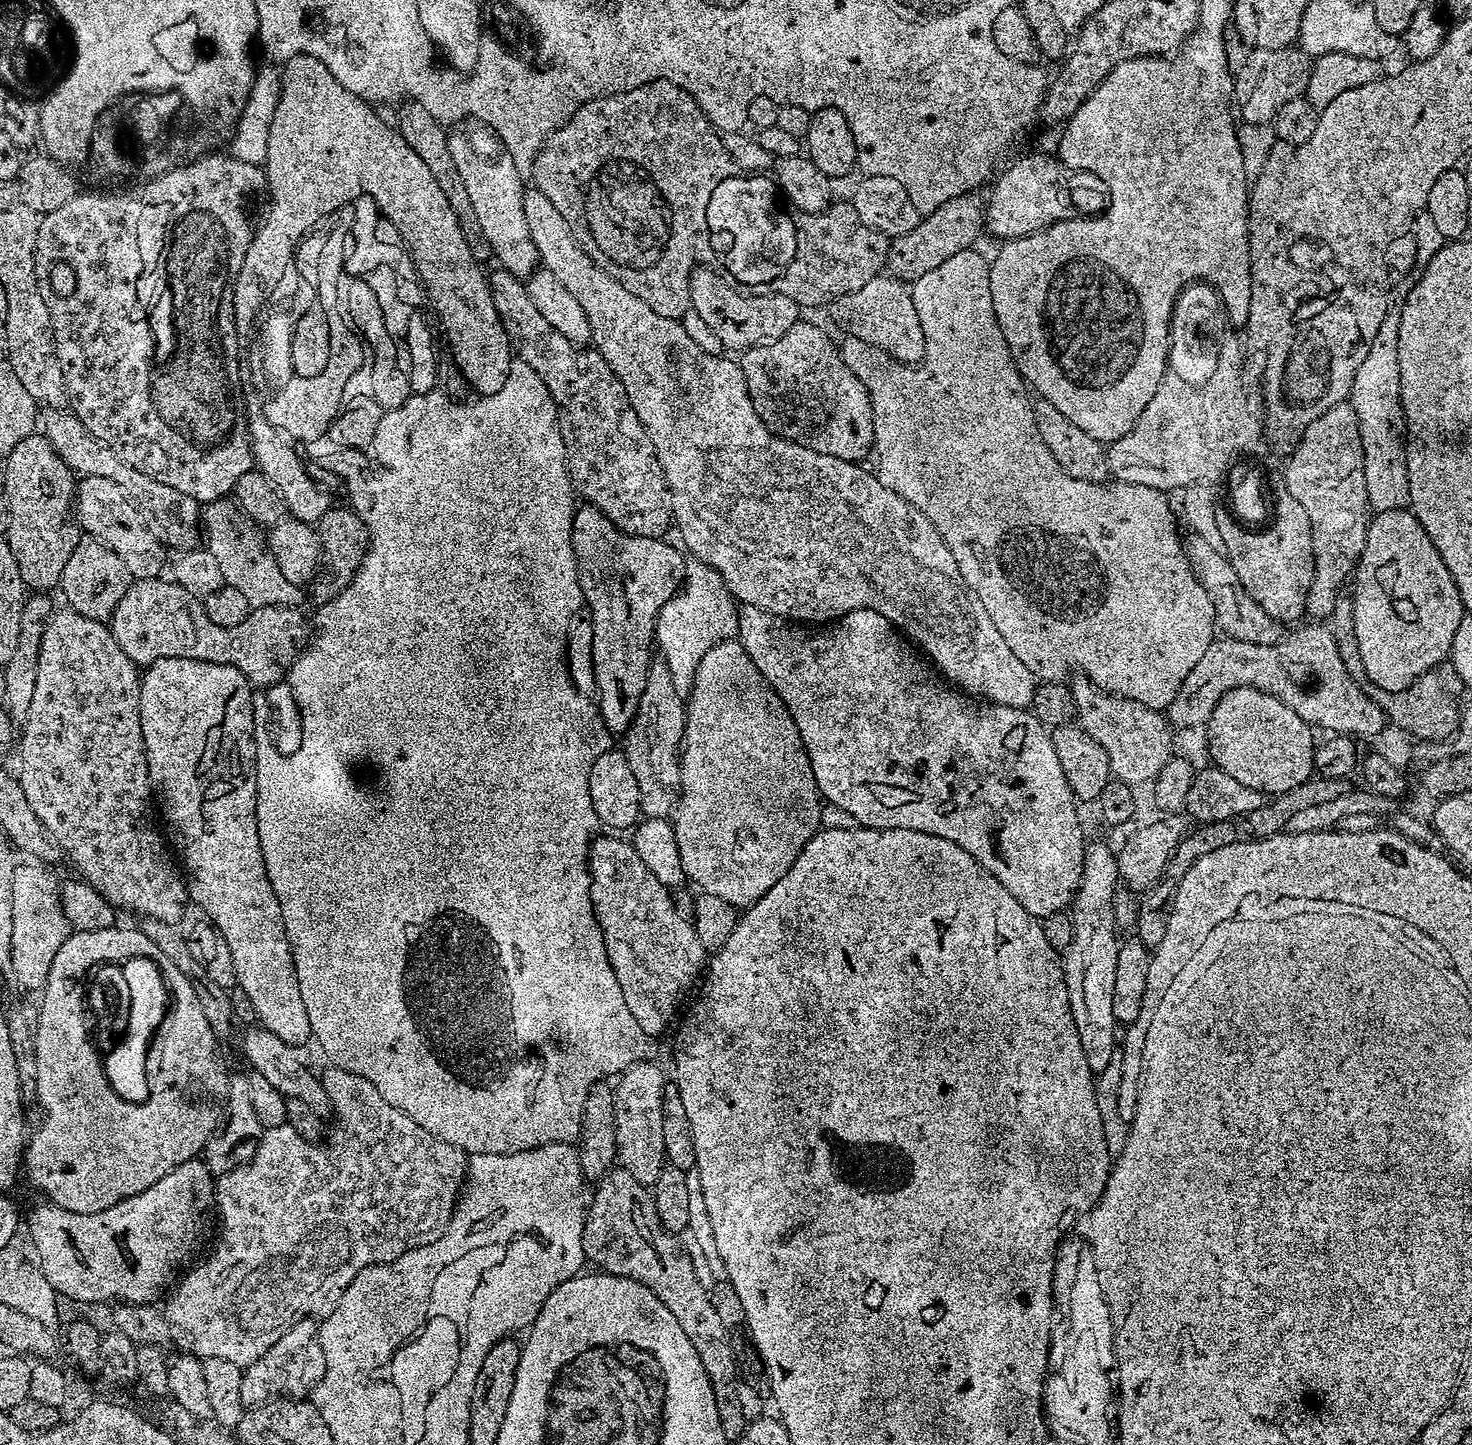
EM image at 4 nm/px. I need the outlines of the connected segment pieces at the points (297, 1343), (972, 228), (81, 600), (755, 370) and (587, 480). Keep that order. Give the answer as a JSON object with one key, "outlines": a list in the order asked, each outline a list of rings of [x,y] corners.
{"outlines":[[[[312,1318],[299,1320],[290,1330],[281,1332],[278,1342],[269,1344],[258,1356],[260,1357],[258,1357],[249,1368],[245,1367],[243,1369],[242,1402],[246,1406],[259,1406],[277,1398],[305,1397],[307,1395],[307,1393],[305,1393],[306,1388],[308,1388],[308,1390],[315,1389],[320,1379],[323,1378],[324,1371],[326,1370],[326,1358],[324,1357],[324,1351],[320,1348],[318,1324],[317,1321]]],[[[957,194],[954,198],[950,198],[946,202],[942,202],[942,206],[938,206],[938,210],[927,213],[921,219],[918,226],[914,226],[914,230],[910,230],[901,236],[893,236],[890,240],[890,269],[894,278],[902,278],[909,282],[915,282],[918,278],[922,278],[922,274],[930,274],[930,270],[934,270],[938,266],[942,266],[942,262],[946,262],[946,258],[951,258],[953,254],[958,254],[962,250],[973,247],[980,236],[980,231],[985,231],[984,208],[972,196],[964,196]]],[[[85,535],[74,546],[74,554],[70,554],[70,562],[66,562],[66,570],[62,570],[62,578],[58,585],[64,591],[67,607],[73,608],[78,614],[95,620],[111,621],[116,607],[126,594],[126,590],[134,583],[134,577],[126,570],[122,558],[114,554],[100,540]]],[[[798,322],[782,338],[768,344],[759,344],[747,349],[738,360],[738,368],[744,371],[748,383],[747,399],[760,408],[769,427],[776,429],[778,436],[788,438],[798,446],[818,450],[820,454],[830,454],[853,462],[869,459],[876,439],[874,438],[874,414],[870,394],[864,383],[844,364],[837,341],[832,341],[816,324]]],[[[584,350],[584,369],[580,372],[543,372],[540,377],[542,378],[542,382],[546,382],[546,390],[550,390],[550,398],[554,398],[556,420],[560,424],[560,433],[562,434],[564,445],[568,451],[568,473],[572,479],[573,489],[575,489],[583,499],[585,496],[585,498],[588,499],[585,501],[587,501],[591,507],[597,508],[602,514],[606,514],[606,518],[610,518],[610,522],[614,522],[620,531],[627,532],[629,536],[663,537],[665,535],[664,531],[670,528],[670,525],[673,523],[666,469],[662,466],[658,466],[658,458],[655,457],[654,452],[654,442],[649,438],[648,431],[642,426],[638,414],[634,414],[634,406],[630,402],[630,398],[626,394],[622,382],[614,374],[614,370],[610,370],[610,366],[600,357],[599,352],[595,350]]]]}

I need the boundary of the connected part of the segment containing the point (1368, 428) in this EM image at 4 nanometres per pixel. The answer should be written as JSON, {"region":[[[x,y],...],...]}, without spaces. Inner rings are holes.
{"region":[[[1388,326],[1379,332],[1370,346],[1370,354],[1354,374],[1350,403],[1358,414],[1360,445],[1364,451],[1366,498],[1373,513],[1408,508],[1410,482],[1408,481],[1408,441],[1404,422],[1404,407],[1400,397],[1400,371],[1398,370],[1398,334]]]}

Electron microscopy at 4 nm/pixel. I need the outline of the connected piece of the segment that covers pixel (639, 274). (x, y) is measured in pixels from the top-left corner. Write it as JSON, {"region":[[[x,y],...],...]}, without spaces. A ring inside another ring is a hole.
{"region":[[[655,80],[654,82],[646,82],[646,86],[638,86],[629,92],[613,92],[611,94],[592,94],[589,95],[588,100],[588,136],[556,136],[557,134],[550,134],[546,138],[541,138],[540,141],[533,144],[534,146],[534,166],[530,173],[531,187],[538,189],[542,194],[546,194],[546,198],[550,198],[550,202],[554,202],[554,207],[557,208],[558,214],[562,214],[562,218],[566,218],[566,222],[572,228],[572,233],[576,235],[576,241],[580,244],[581,248],[587,252],[588,257],[593,260],[598,267],[601,268],[606,274],[610,274],[610,278],[614,278],[622,286],[626,286],[626,290],[630,290],[630,294],[634,294],[638,298],[642,298],[642,302],[646,302],[650,306],[650,310],[654,310],[658,314],[662,314],[671,320],[680,320],[684,315],[689,315],[692,306],[692,291],[690,290],[690,278],[693,272],[697,271],[698,264],[696,260],[700,260],[707,254],[708,248],[714,255],[720,259],[719,267],[735,283],[741,286],[750,284],[758,284],[761,286],[766,285],[764,276],[756,276],[756,272],[752,272],[752,174],[744,174],[744,184],[740,184],[740,174],[735,175],[733,180],[716,180],[716,176],[712,176],[712,168],[708,168],[708,156],[696,156],[696,152],[692,152],[692,148],[688,148],[688,140],[684,140],[684,116],[700,116],[698,109],[698,102],[692,104],[693,100],[688,100],[688,92],[682,90],[682,86],[678,86],[669,80]]]}

